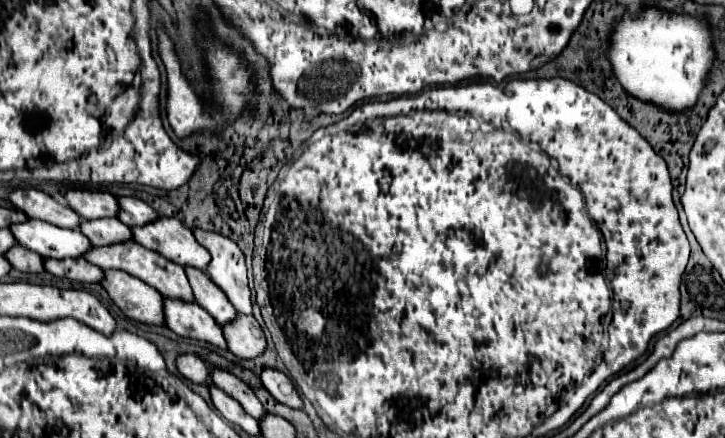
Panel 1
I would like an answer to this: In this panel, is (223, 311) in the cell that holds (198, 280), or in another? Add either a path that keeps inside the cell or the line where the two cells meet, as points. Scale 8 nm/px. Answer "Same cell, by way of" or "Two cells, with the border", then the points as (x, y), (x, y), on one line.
Same cell, by way of (221, 314)

